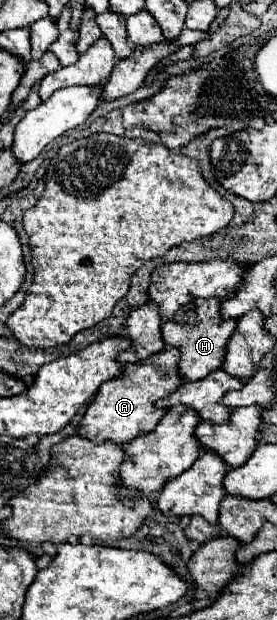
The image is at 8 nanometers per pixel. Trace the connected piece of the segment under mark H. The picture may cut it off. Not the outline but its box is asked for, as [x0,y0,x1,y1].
[161,298,237,380]

